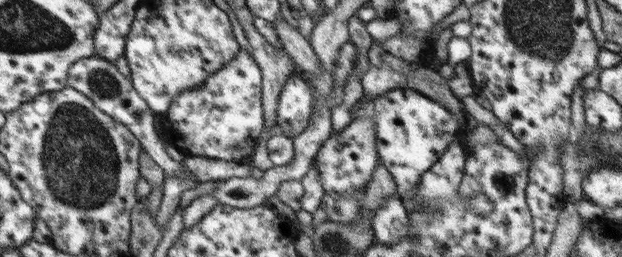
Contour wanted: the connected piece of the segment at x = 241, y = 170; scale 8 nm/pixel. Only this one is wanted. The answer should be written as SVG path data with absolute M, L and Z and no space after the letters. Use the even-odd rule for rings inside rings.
M186 156L182 161L185 167L194 174L199 183L217 180L227 180L233 177L250 177L252 165L227 162L206 156Z

